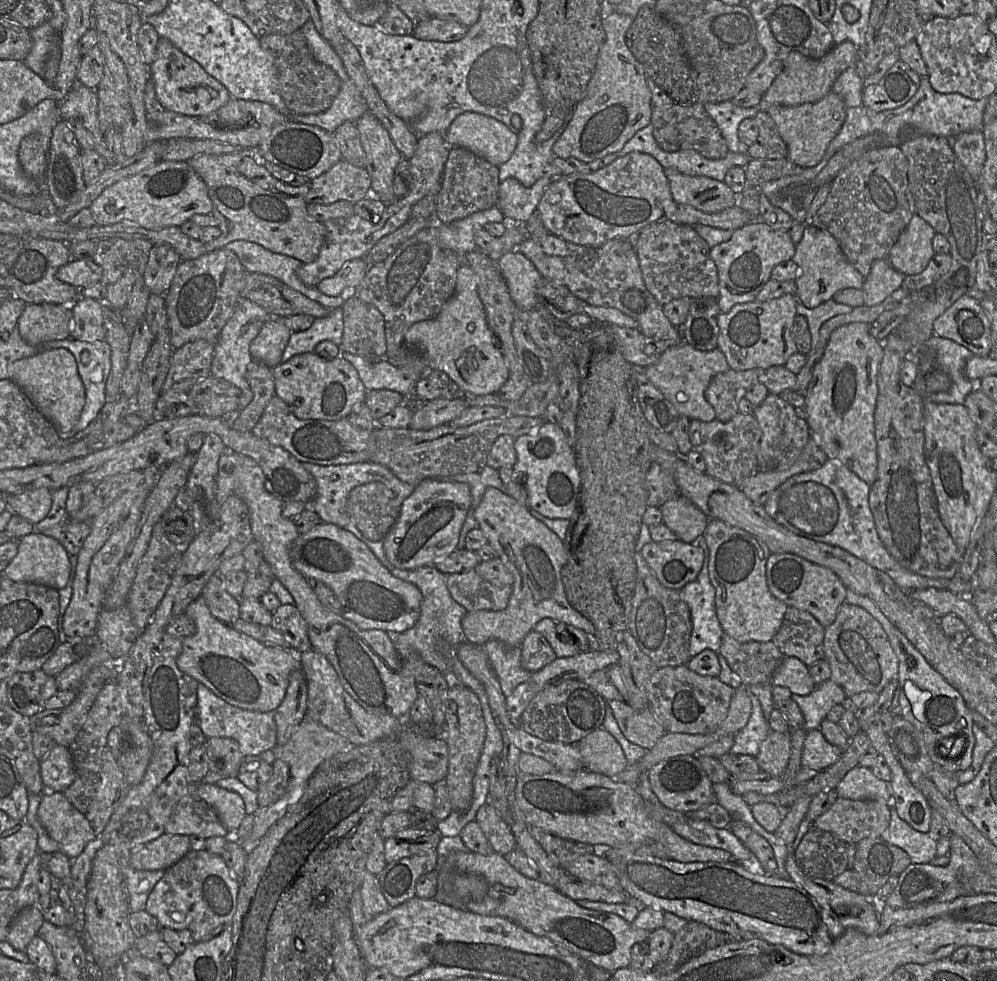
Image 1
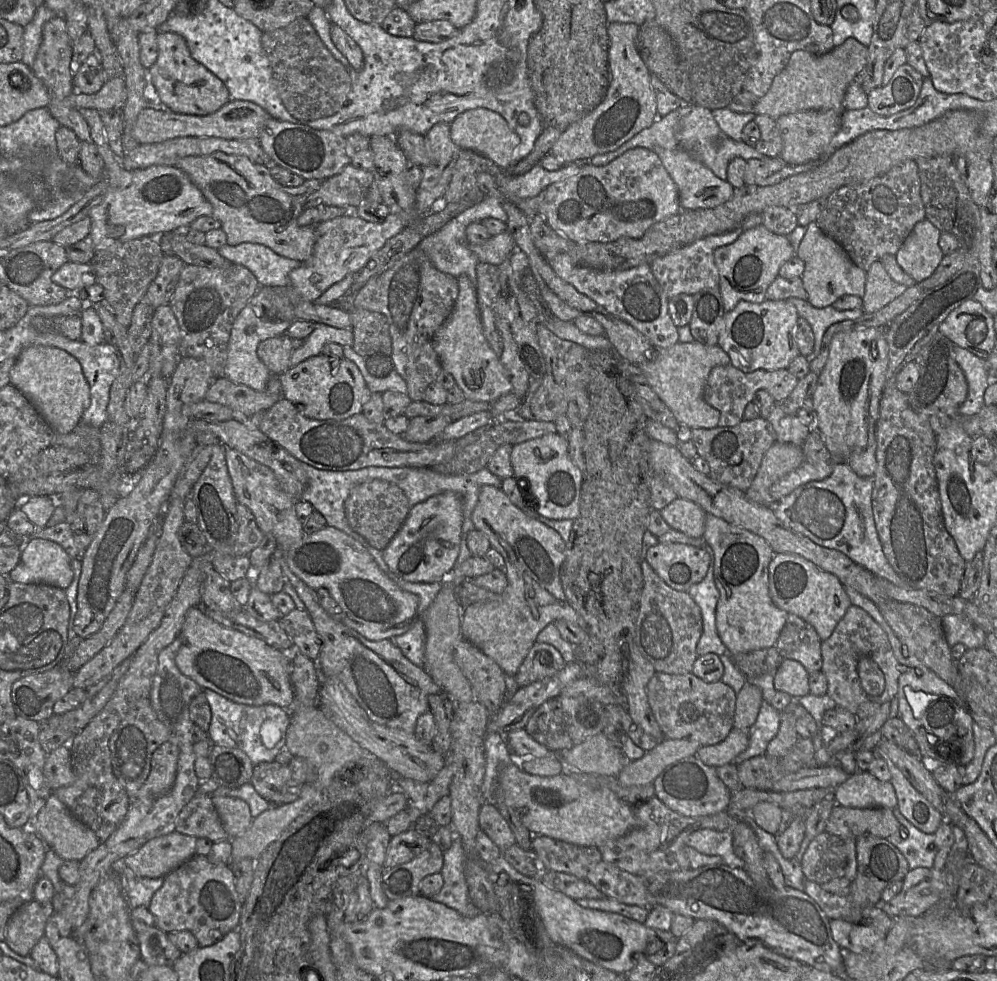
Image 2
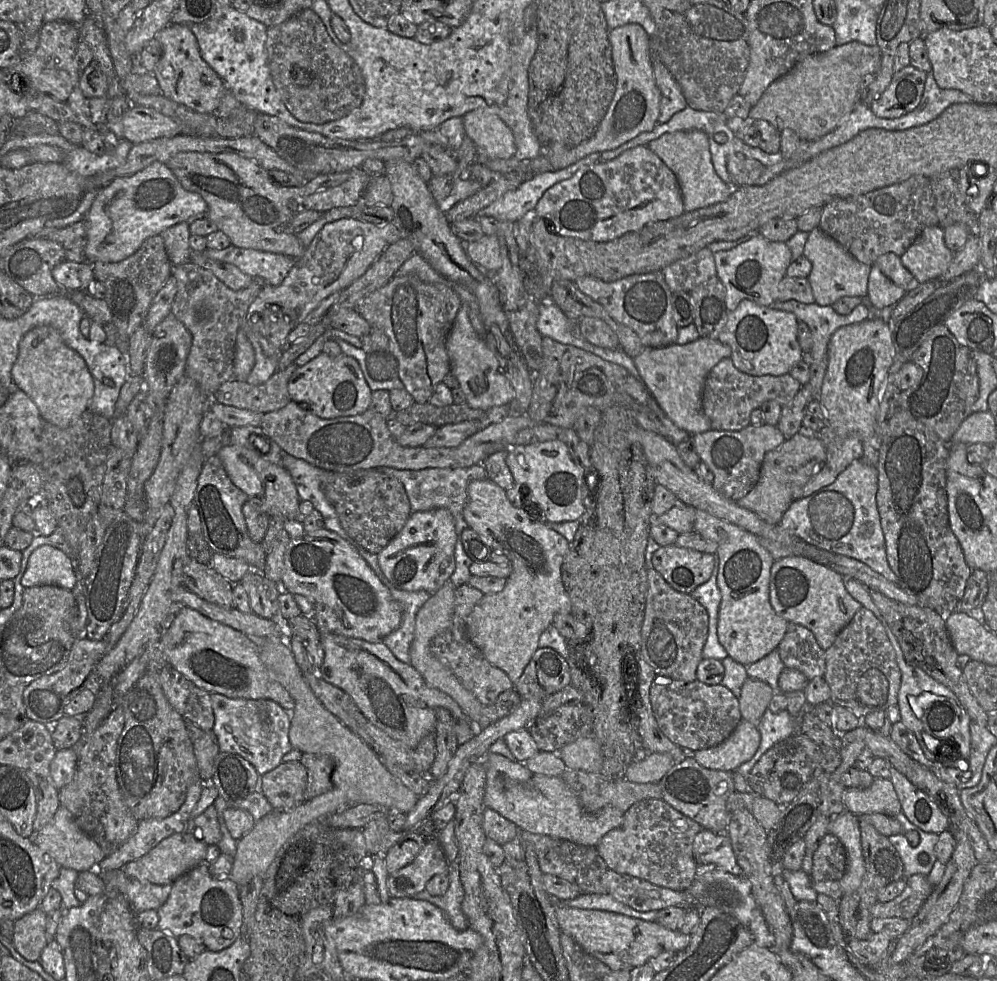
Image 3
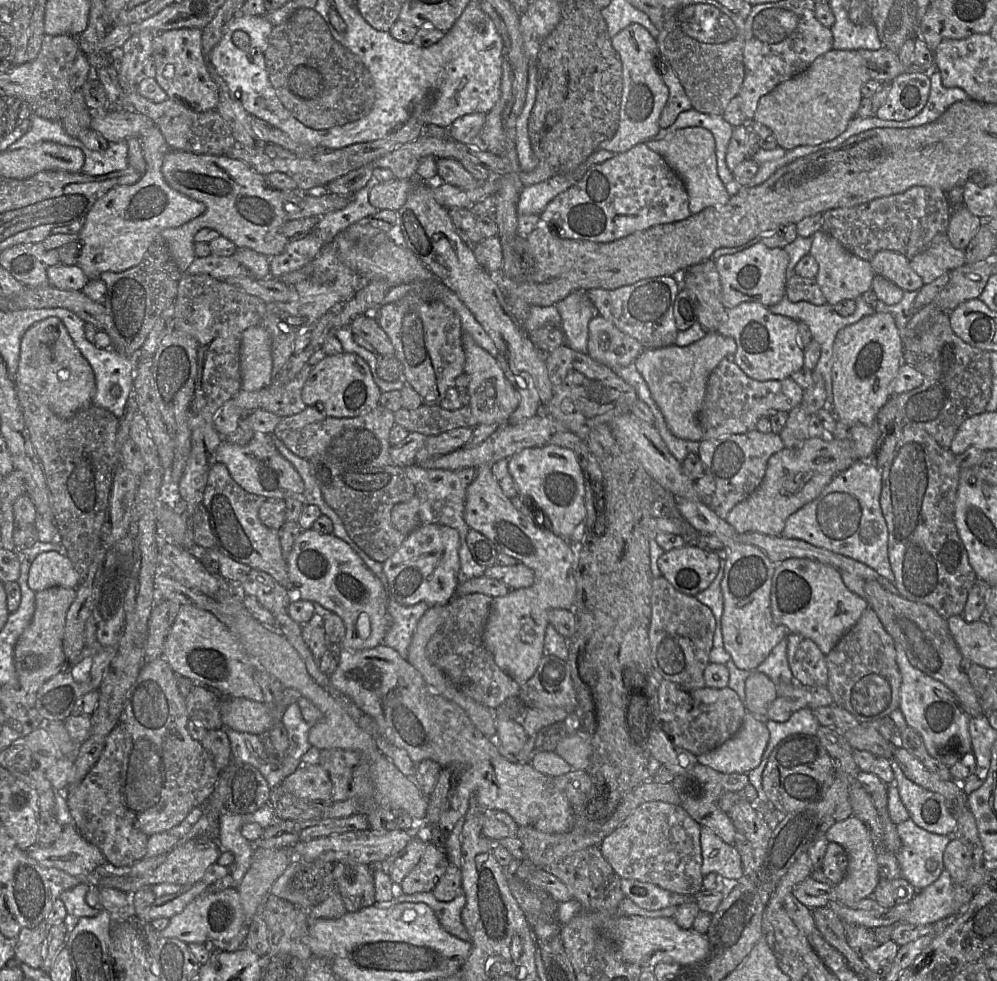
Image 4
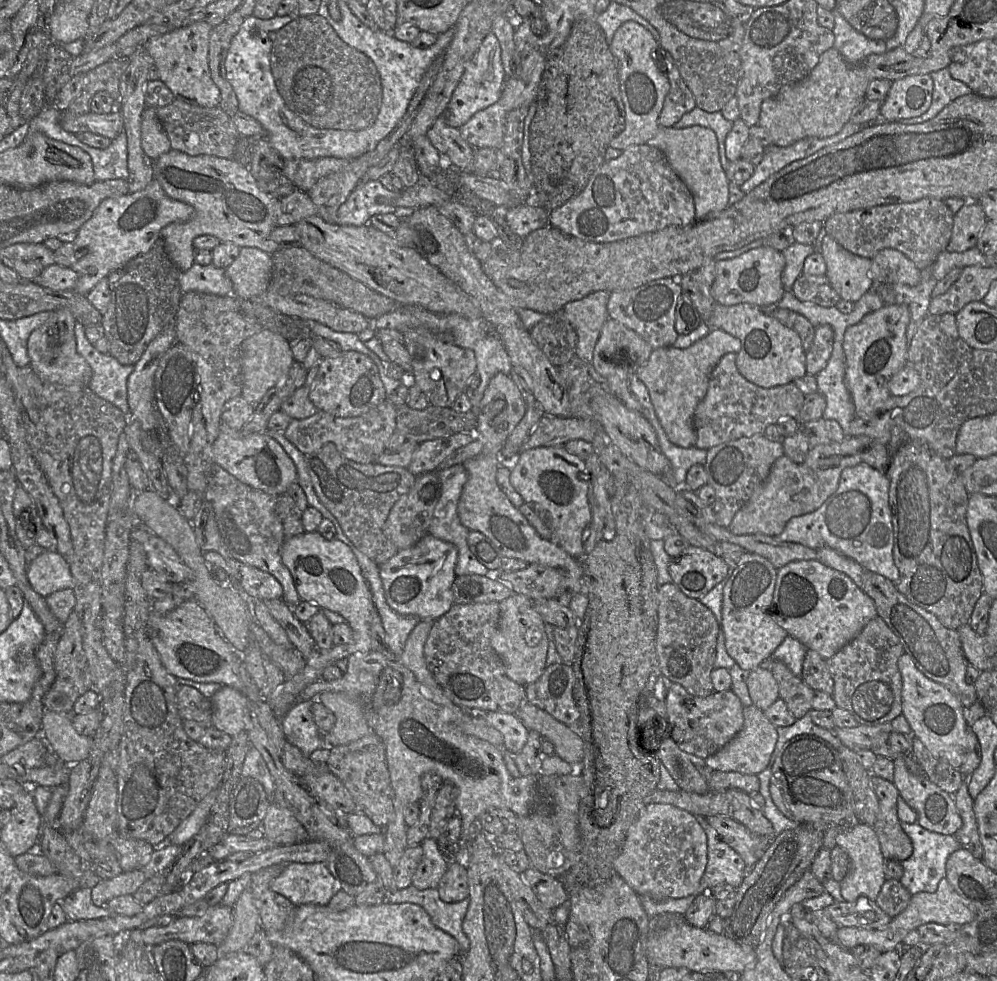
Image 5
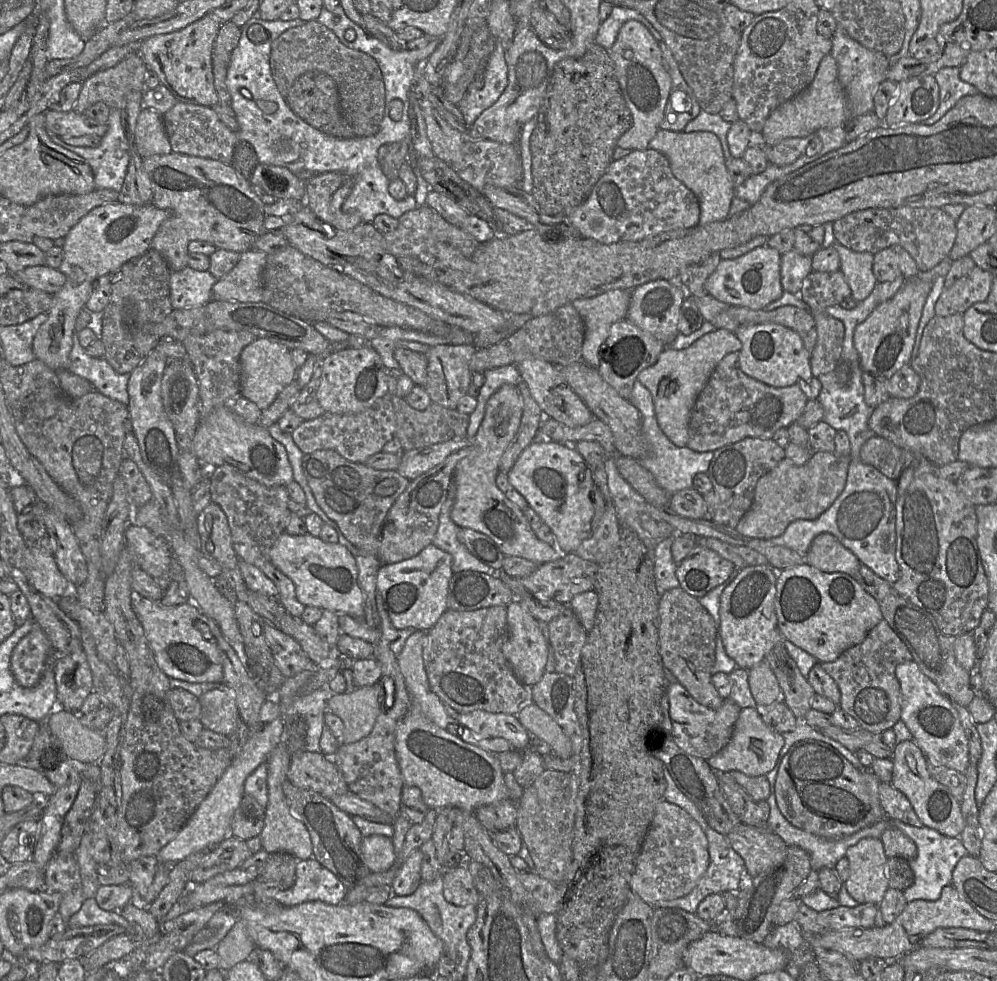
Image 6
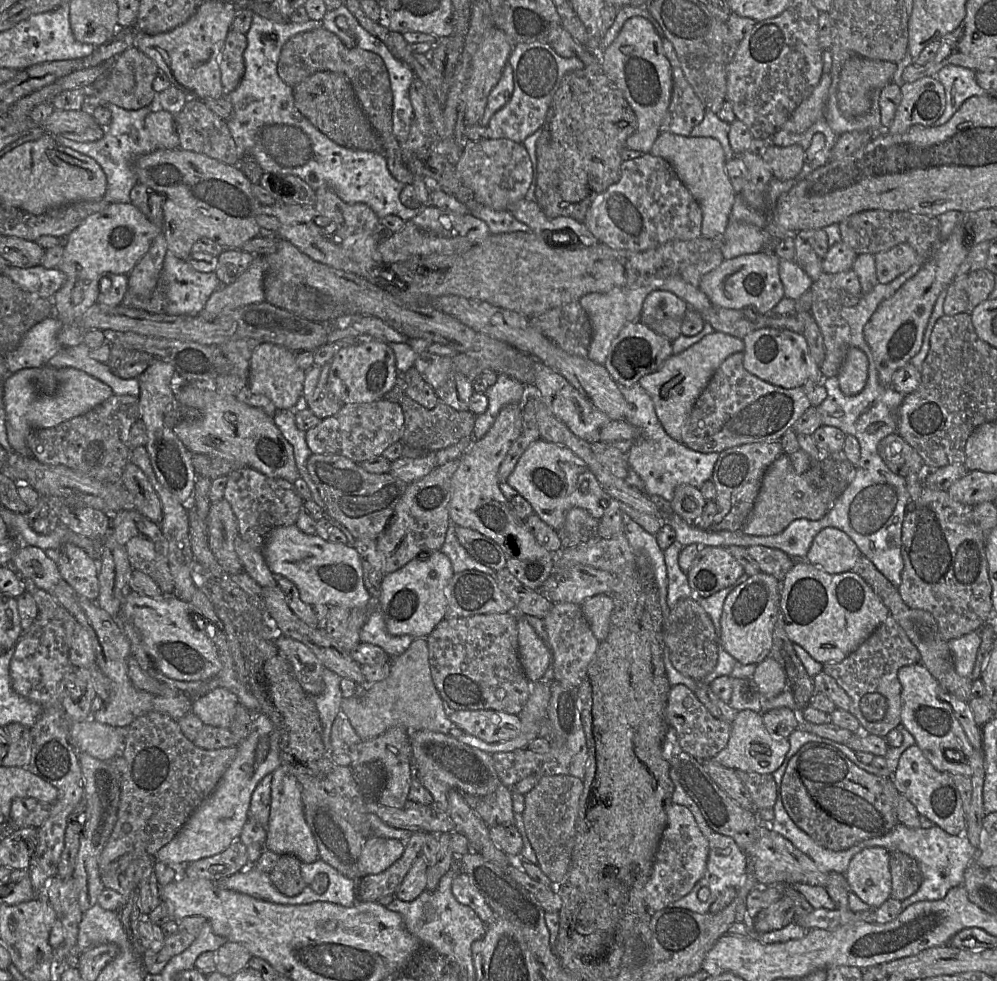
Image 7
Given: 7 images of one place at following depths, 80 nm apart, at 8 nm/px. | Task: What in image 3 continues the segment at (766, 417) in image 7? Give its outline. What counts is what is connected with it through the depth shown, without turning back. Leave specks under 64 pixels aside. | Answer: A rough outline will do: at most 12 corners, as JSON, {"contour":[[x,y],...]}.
{"contour":[[731,359],[710,371],[702,409],[713,430],[740,431],[766,401],[801,389],[790,373],[751,376]]}

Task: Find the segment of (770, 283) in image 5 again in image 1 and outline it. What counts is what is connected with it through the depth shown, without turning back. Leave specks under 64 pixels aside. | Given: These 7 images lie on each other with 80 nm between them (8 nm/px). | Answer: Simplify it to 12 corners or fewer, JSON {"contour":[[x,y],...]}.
{"contour":[[760,219],[710,249],[722,313],[792,259],[789,231]]}

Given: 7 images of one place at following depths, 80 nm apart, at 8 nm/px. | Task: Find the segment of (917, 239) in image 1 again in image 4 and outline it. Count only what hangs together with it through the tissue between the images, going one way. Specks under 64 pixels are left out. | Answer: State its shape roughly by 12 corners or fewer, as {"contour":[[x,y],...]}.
{"contour":[[947,234],[910,259],[927,284],[966,264]]}

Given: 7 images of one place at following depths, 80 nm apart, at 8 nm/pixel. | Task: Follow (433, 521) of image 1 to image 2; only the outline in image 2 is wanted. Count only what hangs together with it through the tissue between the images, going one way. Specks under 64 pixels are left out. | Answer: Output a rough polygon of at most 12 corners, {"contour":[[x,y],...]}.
{"contour":[[462,497],[410,508],[383,549],[406,581],[444,581],[456,564]]}

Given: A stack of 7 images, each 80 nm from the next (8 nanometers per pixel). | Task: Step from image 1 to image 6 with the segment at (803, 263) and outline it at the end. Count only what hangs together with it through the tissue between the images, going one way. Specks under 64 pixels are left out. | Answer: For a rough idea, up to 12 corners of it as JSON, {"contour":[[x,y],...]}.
{"contour":[[837,241],[840,269],[851,297],[864,300],[877,283],[870,252]]}

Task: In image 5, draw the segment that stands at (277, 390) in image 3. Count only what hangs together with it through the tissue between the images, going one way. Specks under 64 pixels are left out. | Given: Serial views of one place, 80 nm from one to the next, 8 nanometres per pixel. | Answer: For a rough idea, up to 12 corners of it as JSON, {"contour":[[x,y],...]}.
{"contour":[[320,359],[307,370],[302,386],[287,398],[280,411],[292,419],[317,412],[309,399]]}

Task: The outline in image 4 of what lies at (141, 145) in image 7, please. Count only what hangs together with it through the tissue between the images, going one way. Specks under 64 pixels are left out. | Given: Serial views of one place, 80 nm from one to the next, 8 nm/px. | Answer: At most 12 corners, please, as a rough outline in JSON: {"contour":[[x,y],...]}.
{"contour":[[127,140],[104,152],[76,146],[85,156],[81,173],[100,176],[126,169]]}

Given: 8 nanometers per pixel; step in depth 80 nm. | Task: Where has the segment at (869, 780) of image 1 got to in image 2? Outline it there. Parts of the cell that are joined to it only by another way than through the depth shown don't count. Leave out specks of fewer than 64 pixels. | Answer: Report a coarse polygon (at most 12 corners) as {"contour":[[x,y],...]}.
{"contour":[[869,770],[834,790],[836,804],[897,808],[895,789]]}

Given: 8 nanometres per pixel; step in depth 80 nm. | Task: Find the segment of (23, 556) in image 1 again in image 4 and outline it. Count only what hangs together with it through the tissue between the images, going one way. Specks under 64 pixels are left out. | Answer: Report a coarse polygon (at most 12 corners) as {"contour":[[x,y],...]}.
{"contour":[[46,551],[31,563],[28,586],[76,589],[66,555]]}

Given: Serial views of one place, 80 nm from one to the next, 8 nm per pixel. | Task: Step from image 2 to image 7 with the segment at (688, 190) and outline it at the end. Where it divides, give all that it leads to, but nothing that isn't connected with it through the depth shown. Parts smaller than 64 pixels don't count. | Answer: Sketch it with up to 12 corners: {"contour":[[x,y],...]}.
{"contour":[[661,132],[650,153],[670,163],[721,239],[736,193],[720,142]]}

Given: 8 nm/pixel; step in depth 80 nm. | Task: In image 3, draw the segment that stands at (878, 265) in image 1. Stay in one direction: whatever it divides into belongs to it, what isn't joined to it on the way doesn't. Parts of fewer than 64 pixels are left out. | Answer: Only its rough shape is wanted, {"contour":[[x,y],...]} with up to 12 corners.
{"contour":[[871,266],[867,297],[874,308],[896,304],[907,291]]}

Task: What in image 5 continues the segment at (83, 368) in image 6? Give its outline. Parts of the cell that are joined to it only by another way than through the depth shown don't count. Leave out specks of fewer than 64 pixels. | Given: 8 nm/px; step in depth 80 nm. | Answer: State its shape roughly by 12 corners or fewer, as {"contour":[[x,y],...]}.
{"contour":[[76,322],[77,352],[92,369],[87,389],[127,416],[127,379],[122,365],[97,351]]}

